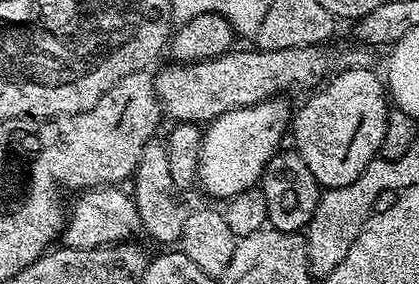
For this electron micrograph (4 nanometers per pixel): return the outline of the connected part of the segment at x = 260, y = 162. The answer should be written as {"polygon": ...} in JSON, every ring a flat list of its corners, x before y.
{"polygon":[[277,95,271,101,226,111,203,126,200,148,196,150,195,180,212,197,227,199,246,189,257,188,264,169,281,148,284,133,289,132,294,113]]}

